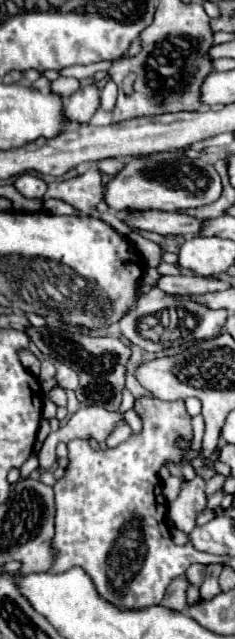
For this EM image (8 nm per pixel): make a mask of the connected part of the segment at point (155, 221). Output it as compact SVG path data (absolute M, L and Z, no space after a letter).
M148 210L144 214L124 212L134 228L166 234L166 236L196 236L202 230L202 220L184 212L160 212Z

